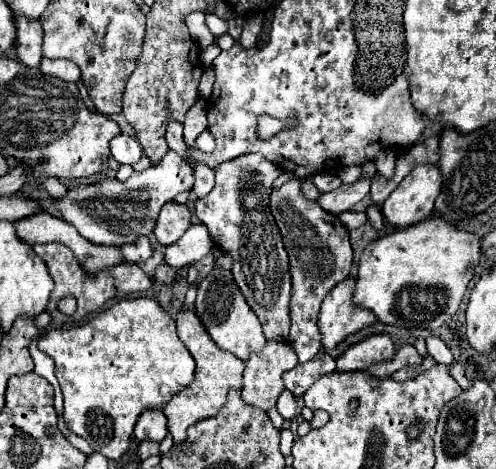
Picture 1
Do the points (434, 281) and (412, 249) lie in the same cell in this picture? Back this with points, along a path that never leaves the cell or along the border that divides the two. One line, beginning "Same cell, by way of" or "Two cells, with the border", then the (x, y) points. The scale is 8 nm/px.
Same cell, by way of (422, 265)

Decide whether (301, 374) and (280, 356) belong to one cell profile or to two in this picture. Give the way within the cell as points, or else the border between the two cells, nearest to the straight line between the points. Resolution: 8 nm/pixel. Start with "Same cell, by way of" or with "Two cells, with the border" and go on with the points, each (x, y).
Two cells, with the border (285, 389), (282, 375), (294, 369), (296, 365), (299, 365), (299, 363)

